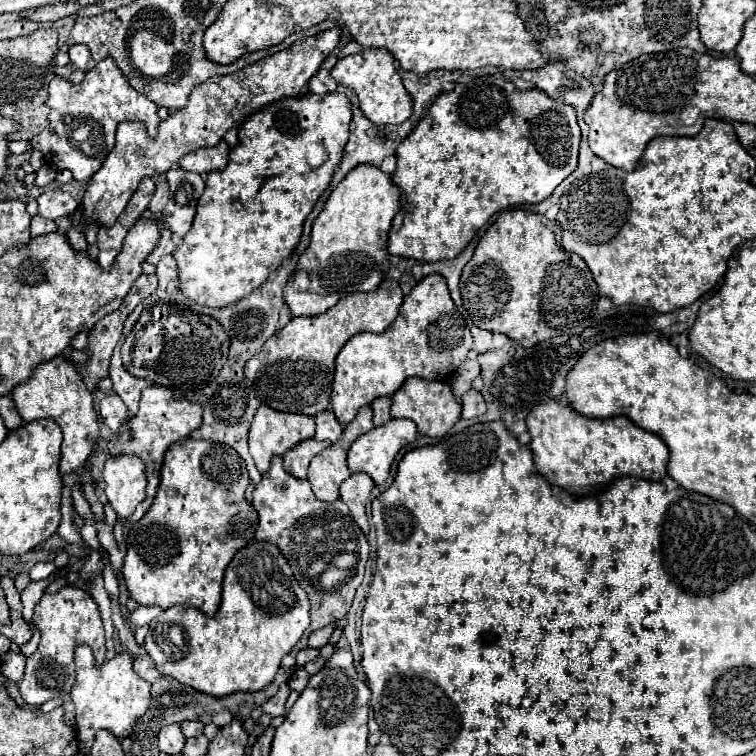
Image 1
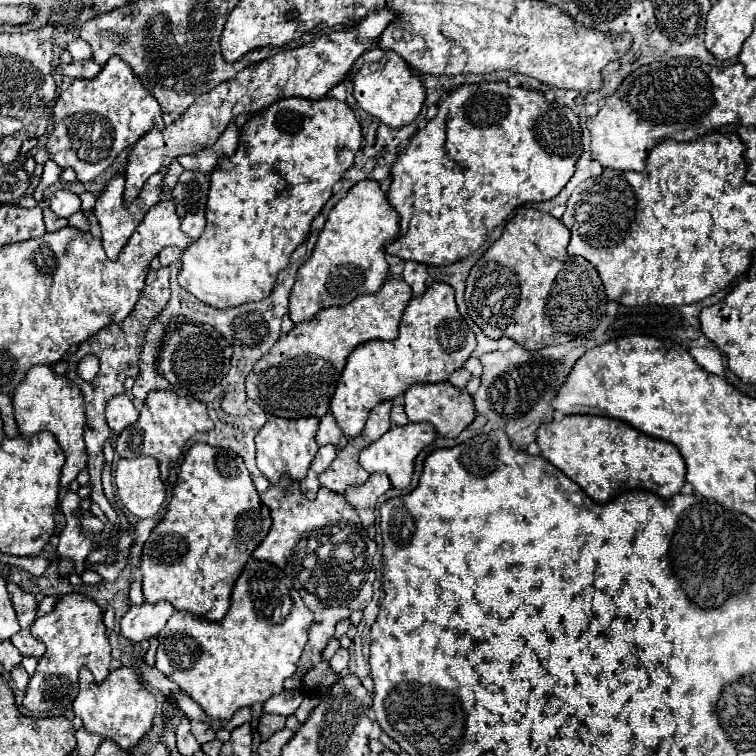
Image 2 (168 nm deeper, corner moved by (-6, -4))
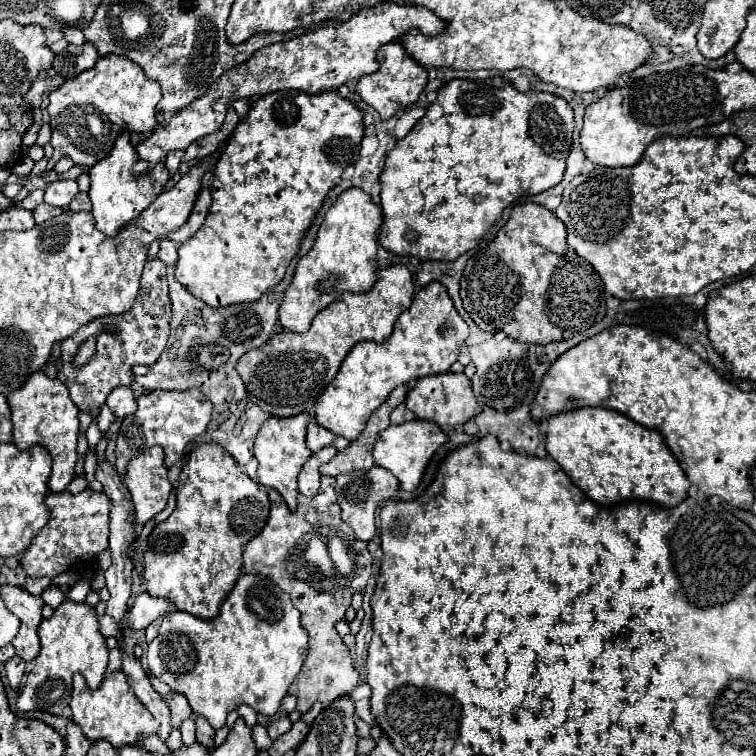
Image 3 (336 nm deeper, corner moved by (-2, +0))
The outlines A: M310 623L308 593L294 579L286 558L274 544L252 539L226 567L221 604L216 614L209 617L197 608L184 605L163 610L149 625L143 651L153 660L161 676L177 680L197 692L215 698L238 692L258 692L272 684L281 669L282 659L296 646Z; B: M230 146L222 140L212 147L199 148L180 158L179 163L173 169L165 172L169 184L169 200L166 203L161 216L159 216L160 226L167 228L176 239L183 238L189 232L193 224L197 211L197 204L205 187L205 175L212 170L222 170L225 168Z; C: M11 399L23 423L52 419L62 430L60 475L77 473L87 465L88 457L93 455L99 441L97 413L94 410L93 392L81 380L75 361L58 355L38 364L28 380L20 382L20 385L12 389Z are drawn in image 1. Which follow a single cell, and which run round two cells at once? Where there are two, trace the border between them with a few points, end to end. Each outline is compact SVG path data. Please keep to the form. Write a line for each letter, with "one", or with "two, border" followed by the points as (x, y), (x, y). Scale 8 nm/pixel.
A: one
B: two, border (177, 166), (189, 171), (195, 171), (203, 178)
C: one

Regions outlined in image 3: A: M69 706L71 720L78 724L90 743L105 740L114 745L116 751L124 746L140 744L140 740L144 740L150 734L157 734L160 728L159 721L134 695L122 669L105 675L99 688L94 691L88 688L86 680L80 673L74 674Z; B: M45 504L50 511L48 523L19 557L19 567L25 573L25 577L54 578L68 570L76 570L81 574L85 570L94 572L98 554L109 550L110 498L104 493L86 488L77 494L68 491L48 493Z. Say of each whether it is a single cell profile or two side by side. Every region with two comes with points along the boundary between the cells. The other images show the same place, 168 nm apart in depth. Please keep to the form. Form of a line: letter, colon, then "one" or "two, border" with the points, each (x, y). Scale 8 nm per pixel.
A: one
B: one

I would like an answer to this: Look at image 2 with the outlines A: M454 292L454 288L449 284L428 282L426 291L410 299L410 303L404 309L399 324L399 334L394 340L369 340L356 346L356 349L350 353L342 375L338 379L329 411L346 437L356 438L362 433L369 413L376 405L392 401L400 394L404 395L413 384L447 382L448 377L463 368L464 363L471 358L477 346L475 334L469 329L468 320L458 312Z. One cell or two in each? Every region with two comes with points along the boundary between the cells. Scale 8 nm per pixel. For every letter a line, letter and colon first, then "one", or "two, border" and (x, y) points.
A: one

